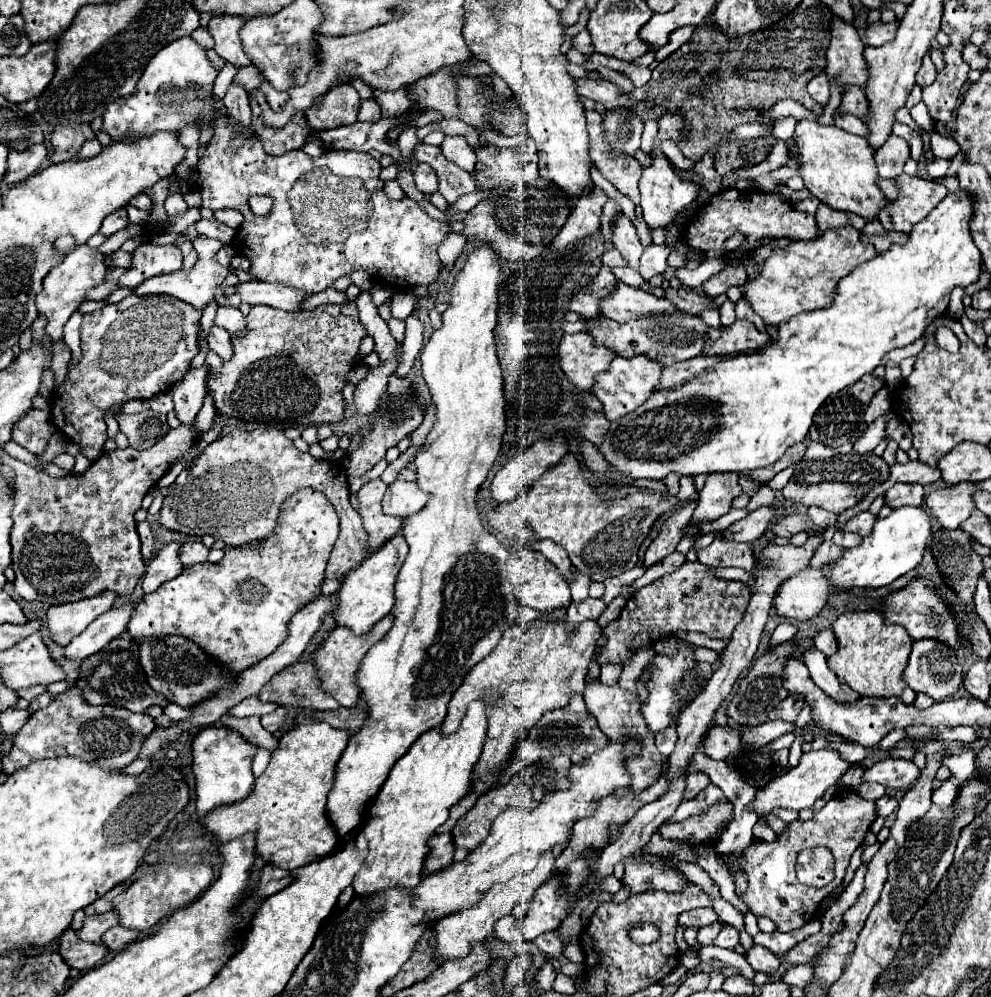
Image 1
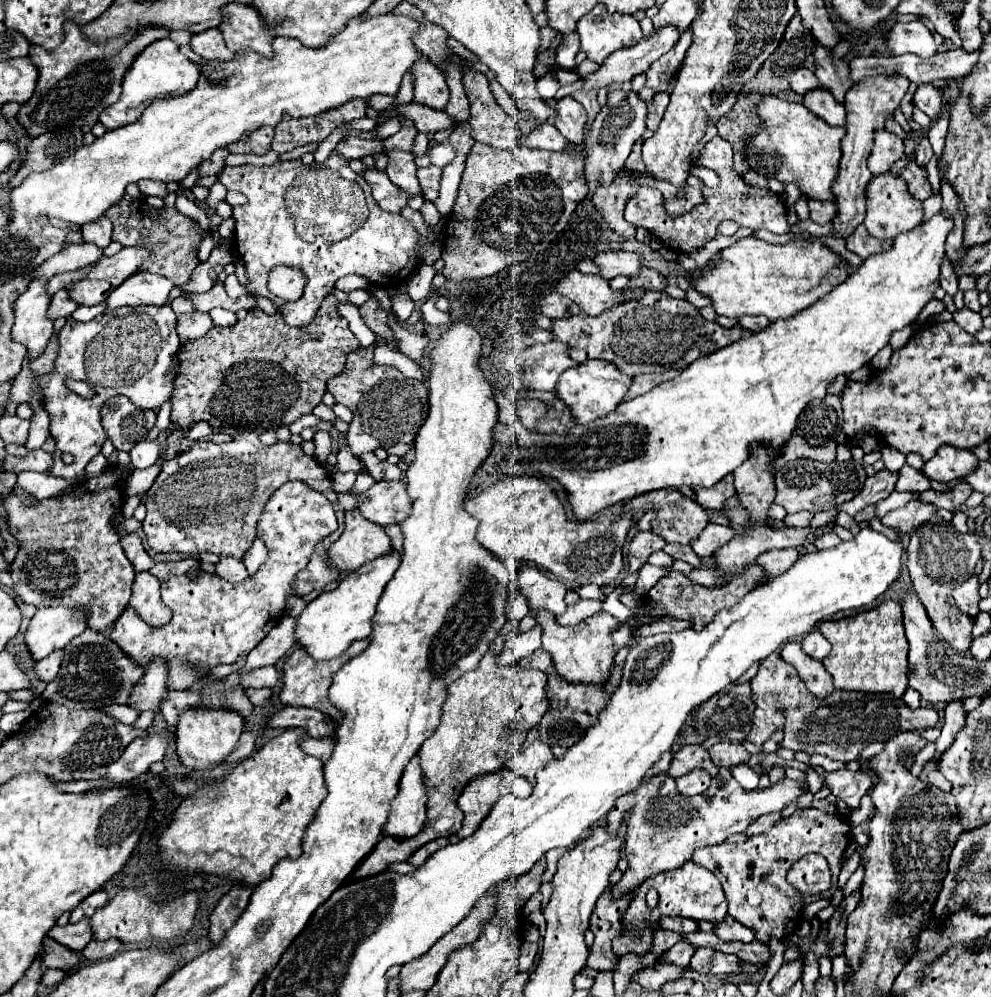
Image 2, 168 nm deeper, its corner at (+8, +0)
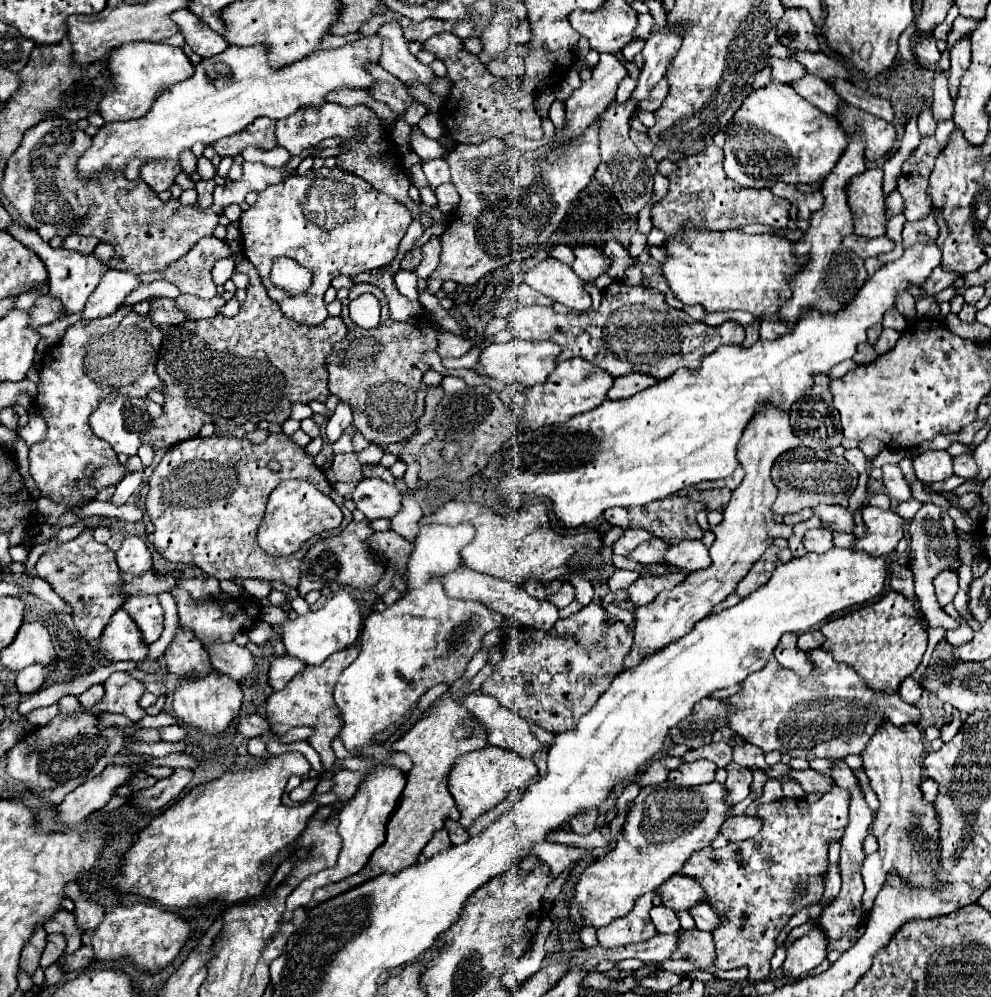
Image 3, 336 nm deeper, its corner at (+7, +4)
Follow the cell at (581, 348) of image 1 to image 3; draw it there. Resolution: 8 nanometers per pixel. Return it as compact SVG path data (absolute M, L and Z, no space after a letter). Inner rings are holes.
M512 339L508 343L490 343L478 361L478 373L498 379L508 385L526 385L532 387L536 383L544 383L548 375L554 371L560 355L560 345L552 341L522 341Z

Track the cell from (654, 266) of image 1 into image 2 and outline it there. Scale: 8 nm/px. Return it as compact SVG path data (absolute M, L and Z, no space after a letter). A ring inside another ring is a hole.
M605 251L593 257L593 263L599 267L603 279L613 279L617 275L637 275L643 267L643 261L635 253L625 251Z

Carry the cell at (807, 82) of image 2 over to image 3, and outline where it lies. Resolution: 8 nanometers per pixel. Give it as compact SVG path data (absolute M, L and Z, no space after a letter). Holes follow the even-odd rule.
M770 57L768 59L772 65L772 79L782 81L782 83L792 83L796 79L802 79L806 75L804 65L800 65L796 59L778 59L778 57Z

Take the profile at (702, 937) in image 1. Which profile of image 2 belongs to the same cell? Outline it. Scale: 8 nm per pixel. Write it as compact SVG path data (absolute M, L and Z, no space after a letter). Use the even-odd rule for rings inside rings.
M677 943L673 945L667 953L663 953L659 957L657 963L661 965L679 965L679 967L689 967L689 959L693 955L693 945L687 945L687 943Z

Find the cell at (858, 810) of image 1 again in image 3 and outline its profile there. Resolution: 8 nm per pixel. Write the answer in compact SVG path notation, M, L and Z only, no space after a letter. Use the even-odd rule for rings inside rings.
M836 786L814 803L805 799L782 797L758 809L758 817L764 821L760 833L740 843L728 843L722 849L700 849L690 855L680 873L696 877L704 889L708 889L708 903L722 917L718 929L712 931L716 941L716 967L720 969L748 969L748 981L758 981L770 975L770 959L776 951L776 937L786 927L790 917L802 907L818 903L824 895L824 875L828 871L828 843L842 839L848 825L850 794Z

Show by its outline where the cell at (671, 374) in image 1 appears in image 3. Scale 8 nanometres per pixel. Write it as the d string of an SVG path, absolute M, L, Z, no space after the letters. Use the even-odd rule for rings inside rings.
M630 373L624 377L616 377L612 389L608 391L608 399L626 399L654 384L654 381L654 377L650 375L647 382L644 373Z

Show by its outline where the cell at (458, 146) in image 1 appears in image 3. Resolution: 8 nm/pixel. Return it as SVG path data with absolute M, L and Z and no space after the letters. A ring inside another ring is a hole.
M420 133L418 137L414 137L414 141L412 141L412 151L414 151L422 161L440 159L440 157L444 157L444 155L448 153L438 141L432 141L432 139L424 137L422 133Z

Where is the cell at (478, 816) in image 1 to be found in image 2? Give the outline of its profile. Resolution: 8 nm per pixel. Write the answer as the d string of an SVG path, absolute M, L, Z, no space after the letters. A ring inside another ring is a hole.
M507 767L495 773L485 773L483 777L475 777L475 781L469 781L467 789L457 801L459 809L465 813L463 827L457 833L459 839L465 839L479 829L481 821L489 815L491 807L499 801L499 797L507 793L527 795L527 791L527 781Z

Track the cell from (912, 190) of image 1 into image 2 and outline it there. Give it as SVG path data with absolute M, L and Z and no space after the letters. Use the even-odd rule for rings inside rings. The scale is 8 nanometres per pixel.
M891 173L871 177L871 181L867 183L867 215L863 221L871 237L895 239L899 233L911 231L915 225L919 225L921 217L923 217L921 203L909 195L903 179L895 179Z

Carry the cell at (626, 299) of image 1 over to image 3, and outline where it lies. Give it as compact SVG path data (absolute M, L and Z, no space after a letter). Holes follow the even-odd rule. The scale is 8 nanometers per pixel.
M554 257L538 263L522 277L522 281L562 305L578 311L590 309L590 295L584 289L584 281L568 265L560 263Z

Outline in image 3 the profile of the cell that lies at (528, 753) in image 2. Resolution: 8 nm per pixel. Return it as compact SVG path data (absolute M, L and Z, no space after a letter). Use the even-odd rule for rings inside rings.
M470 693L464 699L464 705L480 719L480 723L486 725L490 745L516 751L526 759L534 759L536 753L546 751L546 745L536 739L528 723L502 707L494 697L484 693Z

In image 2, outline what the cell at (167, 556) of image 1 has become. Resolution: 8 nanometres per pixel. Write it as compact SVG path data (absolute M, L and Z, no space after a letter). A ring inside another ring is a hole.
M147 571L135 577L129 605L151 627L163 627L167 625L167 621L171 621L171 609L163 605L159 595L159 579L149 575Z

